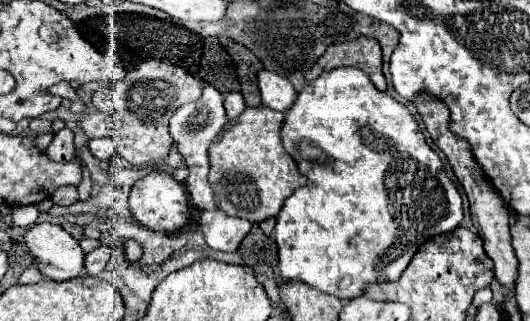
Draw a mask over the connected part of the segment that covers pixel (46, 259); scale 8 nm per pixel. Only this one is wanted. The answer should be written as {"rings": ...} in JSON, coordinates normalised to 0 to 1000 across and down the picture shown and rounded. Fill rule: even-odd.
{"rings":[[[64,698],[45,729],[45,760],[57,779],[68,835],[91,872],[128,872],[151,860],[158,835],[158,785],[117,704]]]}

